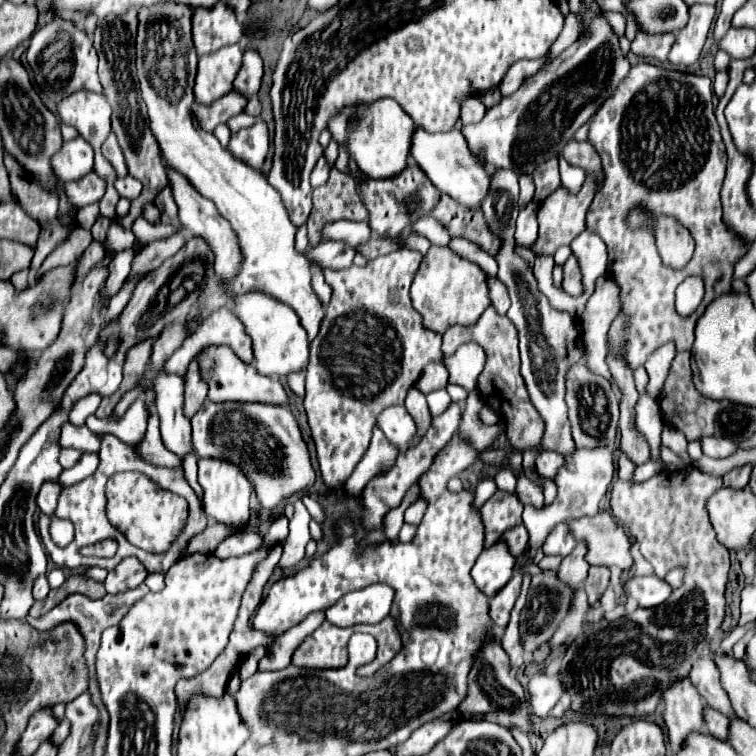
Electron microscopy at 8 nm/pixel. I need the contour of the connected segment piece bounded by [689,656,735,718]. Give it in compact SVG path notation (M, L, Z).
M701 656L695 662L689 678L691 678L691 684L697 686L699 694L705 698L705 702L709 706L713 706L715 710L723 712L727 718L735 716L735 712L733 712L733 708L729 704L729 696L721 688L719 672L717 672L717 666L715 666L715 662L713 662L711 656Z

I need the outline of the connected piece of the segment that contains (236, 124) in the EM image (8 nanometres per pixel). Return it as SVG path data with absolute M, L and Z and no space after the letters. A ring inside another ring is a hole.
M237 114L237 116L233 116L227 122L227 126L231 128L231 132L239 132L241 128L247 128L247 126L253 126L253 124L255 124L255 118L249 116L249 114Z

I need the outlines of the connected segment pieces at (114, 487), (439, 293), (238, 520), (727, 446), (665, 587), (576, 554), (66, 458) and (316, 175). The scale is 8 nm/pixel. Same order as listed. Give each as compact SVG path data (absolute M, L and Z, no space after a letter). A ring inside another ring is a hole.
M139 472L114 474L106 484L106 496L109 498L109 504L107 504L109 520L127 536L127 540L131 544L135 544L137 548L141 548L145 552L151 552L151 554L167 552L171 548L171 544L177 540L177 536L181 534L183 526L187 524L187 514L189 514L187 500L183 500L181 496L177 496L173 492L161 490L159 484L149 480L149 476L145 476L145 474L139 474Z
M431 246L423 258L411 286L411 300L413 308L423 316L423 324L439 334L453 324L475 324L485 308L491 306L485 272L477 264L469 264L469 260L453 254L451 248L441 246Z
M199 460L199 484L203 488L203 508L209 518L215 522L221 522L231 528L245 528L249 522L249 496L251 496L251 482L245 478L245 474L235 468L233 464L227 464L223 460Z
M703 436L699 442L701 442L703 454L711 458L725 458L737 450L731 440L719 438L719 436Z
M633 576L625 582L625 592L641 608L655 608L671 596L673 588L657 576Z
M585 542L583 544L577 544L575 550L563 558L559 570L557 570L557 578L567 584L569 588L573 588L573 592L585 582L587 578L587 570L589 570L589 564L585 562L585 552L587 552L587 546Z
M65 448L65 450L61 452L61 456L59 456L59 464L61 464L63 468L73 468L73 466L79 462L81 456L83 456L83 450Z
M323 156L323 158L317 162L317 166L313 168L313 172L311 172L311 186L317 188L317 186L325 184L325 180L327 180L327 176L329 176L329 170L331 170L331 166L327 164L327 158Z

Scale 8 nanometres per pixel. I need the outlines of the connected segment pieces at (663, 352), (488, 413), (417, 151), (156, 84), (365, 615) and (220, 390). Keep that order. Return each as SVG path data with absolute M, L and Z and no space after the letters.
M667 342L665 346L657 348L655 354L651 354L651 358L645 362L645 370L649 374L649 382L647 382L647 394L651 398L657 398L661 388L663 388L663 382L667 378L667 372L669 372L669 366L671 366L671 360L675 356L675 344L673 342Z
M487 404L481 408L481 412L479 412L479 420L481 420L481 424L485 424L485 426L491 426L491 424L497 424L499 422L499 412L493 412L493 408L489 408Z
M417 128L413 134L413 146L411 146L411 156L415 162L425 170L429 180L447 196L457 200L465 208L481 208L485 194L491 188L493 172L487 170L485 162L473 152L469 152L467 140L461 134L461 130L449 130L443 134L431 134L425 132L423 128Z
M161 4L155 6L151 14L145 14L145 26L143 10L139 12L139 20L137 74L143 100L149 108L151 130L159 140L163 158L177 172L189 178L189 184L201 196L213 200L219 214L229 220L243 250L243 264L231 286L219 288L217 280L211 280L197 304L191 308L189 316L197 316L199 312L209 314L225 306L229 300L225 298L225 292L229 292L229 296L233 292L265 292L291 306L297 312L301 326L307 330L309 340L313 340L319 332L325 310L311 288L311 264L305 254L295 250L297 228L291 224L279 192L269 186L267 178L259 170L253 170L245 162L231 156L211 132L205 132L195 122L191 106L195 102L193 84L197 74L197 54L191 40L191 8L183 4Z
M373 584L369 588L347 594L335 606L325 610L325 620L339 628L355 624L377 624L389 616L393 604L393 590L387 584Z
M207 346L199 356L203 380L209 384L209 400L211 402L267 402L277 406L289 406L289 398L285 388L277 378L269 378L259 374L251 364L245 364L235 356L231 348L225 346Z

